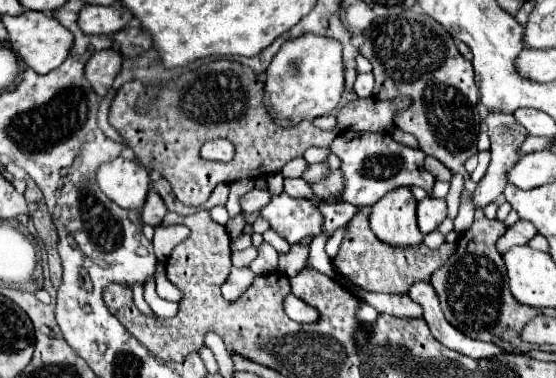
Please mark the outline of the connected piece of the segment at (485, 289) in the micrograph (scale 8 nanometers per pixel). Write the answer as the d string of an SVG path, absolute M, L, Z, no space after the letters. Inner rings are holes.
M476 209L476 219L472 227L460 235L456 253L436 273L432 273L430 283L440 299L446 321L466 333L466 337L498 343L498 347L506 353L528 353L528 343L524 343L518 335L538 313L528 305L520 305L510 295L504 259L496 251L496 241L504 235L504 231L504 223L496 219L488 221L482 209Z

